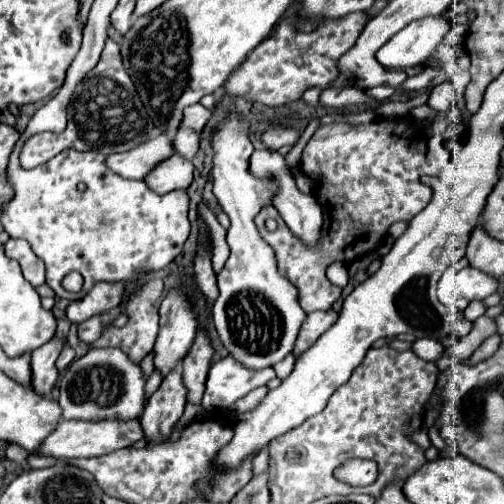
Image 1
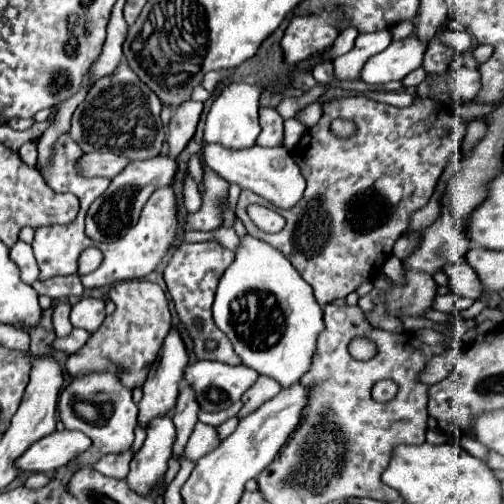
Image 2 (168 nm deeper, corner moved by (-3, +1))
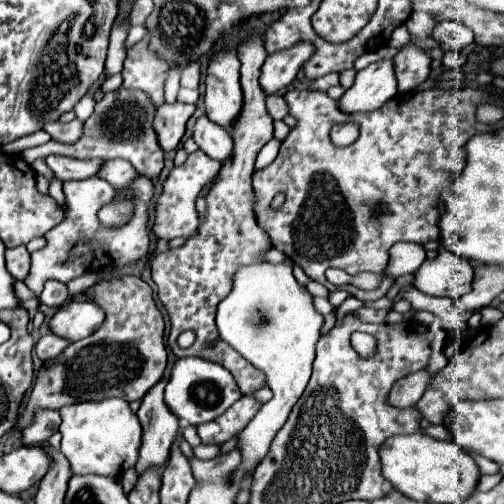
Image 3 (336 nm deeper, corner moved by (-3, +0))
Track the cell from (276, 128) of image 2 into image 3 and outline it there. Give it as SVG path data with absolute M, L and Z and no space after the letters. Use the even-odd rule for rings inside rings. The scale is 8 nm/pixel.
M254 36L250 42L240 44L238 60L240 60L240 82L244 90L244 112L240 112L240 120L232 130L236 152L232 160L222 166L216 180L208 188L204 188L196 200L196 208L200 214L198 234L188 238L184 246L158 254L152 260L152 280L158 286L158 298L168 310L170 324L172 324L172 330L168 336L168 344L172 352L178 358L196 356L196 358L222 364L232 372L232 376L236 378L244 394L250 394L256 388L264 386L264 374L252 364L248 364L230 344L226 344L224 340L218 340L214 314L216 314L218 302L224 296L228 296L232 288L232 272L236 272L236 268L240 266L260 262L260 252L270 248L270 240L266 232L254 220L254 212L252 212L254 196L250 186L254 160L260 148L268 144L270 138L274 138L274 120L266 110L266 94L258 82L260 66L264 64L264 58L266 58L266 50L262 46L260 36ZM184 330L196 332L198 346L196 342L190 348L178 346L176 340ZM208 342L216 342L216 344L208 348ZM220 350L222 350L222 360L220 360Z

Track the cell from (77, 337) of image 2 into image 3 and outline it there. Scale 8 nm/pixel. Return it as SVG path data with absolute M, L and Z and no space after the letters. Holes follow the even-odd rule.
M48 332L46 336L42 336L42 338L38 340L38 344L36 344L36 356L38 356L42 362L52 360L52 358L60 356L60 354L68 348L68 344L72 344L72 342L60 338L60 336L52 334L52 332Z

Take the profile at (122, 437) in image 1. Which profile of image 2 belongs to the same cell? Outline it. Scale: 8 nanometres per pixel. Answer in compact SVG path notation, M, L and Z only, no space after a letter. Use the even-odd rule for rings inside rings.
M54 431L48 437L36 441L16 461L18 473L46 473L64 467L78 453L86 451L92 441L82 431Z

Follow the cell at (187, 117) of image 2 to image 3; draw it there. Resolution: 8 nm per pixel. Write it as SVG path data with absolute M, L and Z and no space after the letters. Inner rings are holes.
M184 102L162 104L156 110L154 128L164 152L170 152L180 144L186 130L186 122L194 114L194 110L196 110L196 104L184 104Z

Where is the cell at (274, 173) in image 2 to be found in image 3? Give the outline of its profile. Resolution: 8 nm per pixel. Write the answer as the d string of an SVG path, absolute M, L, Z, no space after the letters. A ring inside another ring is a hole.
M202 116L196 122L194 128L194 142L200 146L200 150L210 156L212 160L218 160L224 164L234 154L234 142L230 132L224 132L224 128L218 128L216 124L208 122L206 116Z

